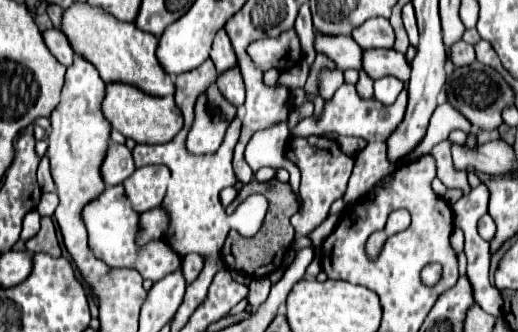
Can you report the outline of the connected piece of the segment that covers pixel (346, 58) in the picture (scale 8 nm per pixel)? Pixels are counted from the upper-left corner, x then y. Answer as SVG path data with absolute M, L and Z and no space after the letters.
M316 34L316 52L324 52L328 58L332 58L340 70L362 70L364 50L352 38L332 38Z

